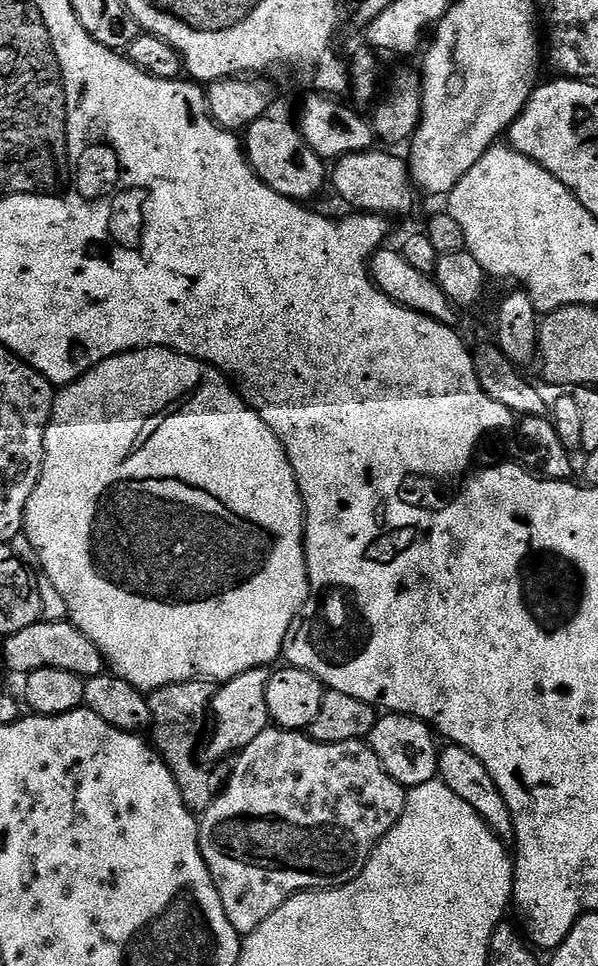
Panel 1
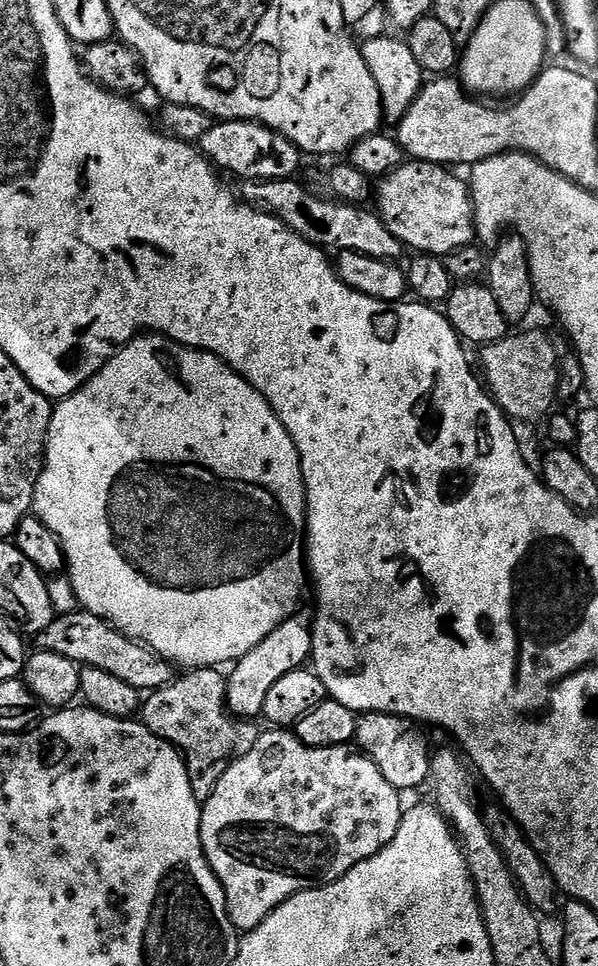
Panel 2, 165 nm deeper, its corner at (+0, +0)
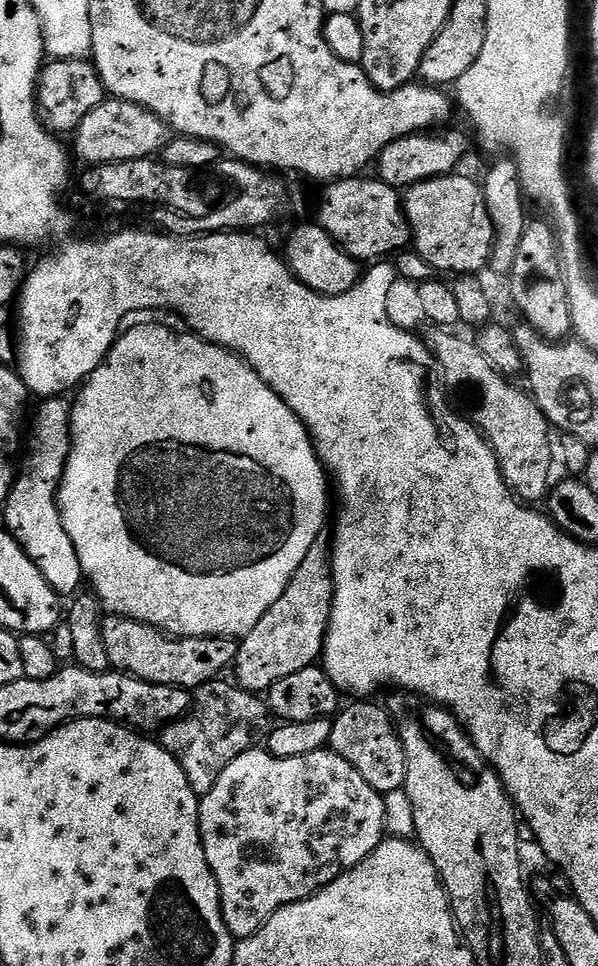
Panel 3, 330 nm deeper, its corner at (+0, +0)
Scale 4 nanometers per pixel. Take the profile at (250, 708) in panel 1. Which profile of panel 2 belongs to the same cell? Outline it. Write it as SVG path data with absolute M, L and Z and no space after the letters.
M294 614L289 620L283 620L250 654L235 661L227 673L228 710L241 718L256 718L266 706L266 694L274 687L274 682L282 678L282 674L290 674L295 668L305 667L312 654L312 620L309 617Z

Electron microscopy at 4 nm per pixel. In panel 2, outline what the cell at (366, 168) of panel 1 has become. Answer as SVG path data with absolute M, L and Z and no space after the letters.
M409 159L375 185L374 204L377 204L378 215L405 249L443 258L477 239L469 185L465 181L463 184L452 172L455 171L443 164Z

